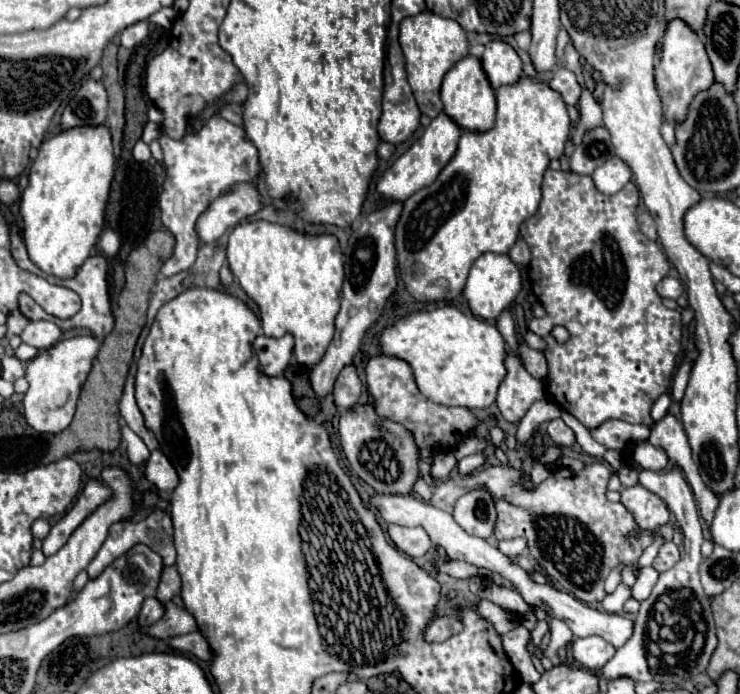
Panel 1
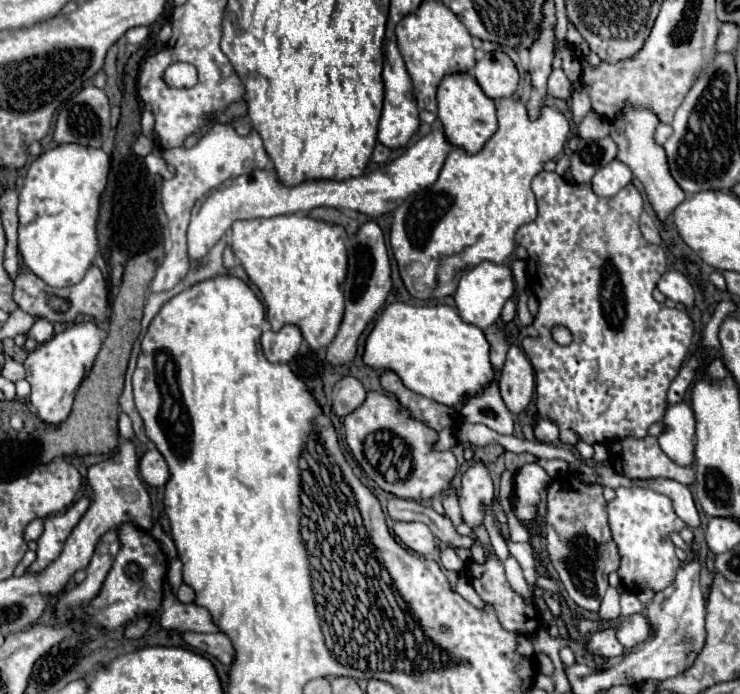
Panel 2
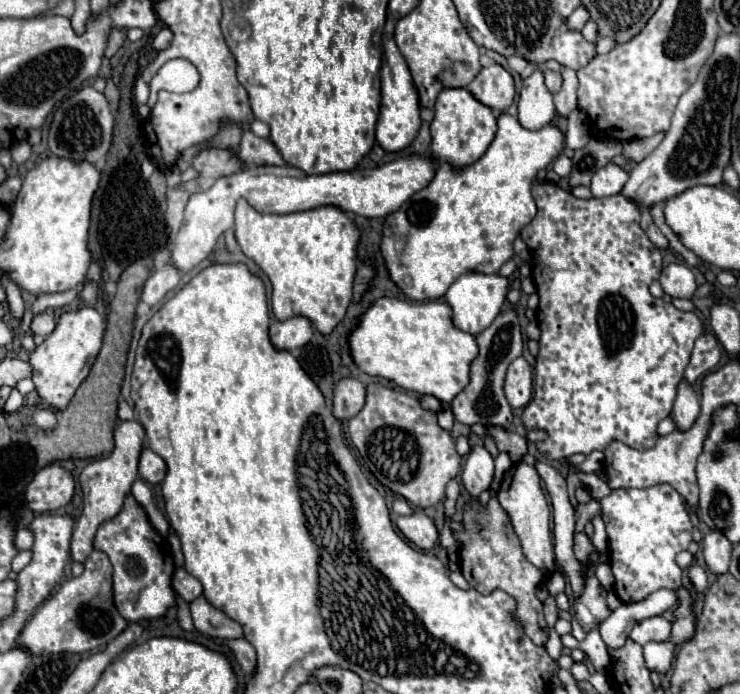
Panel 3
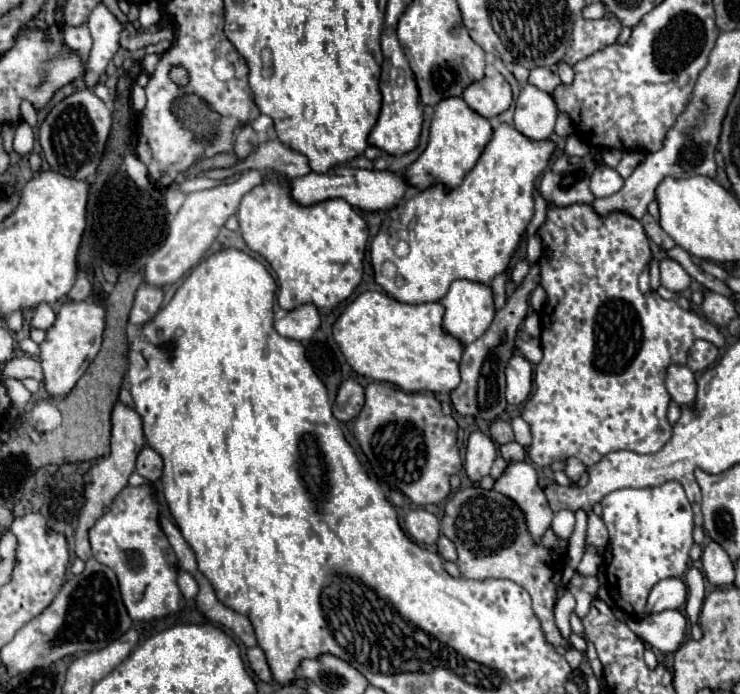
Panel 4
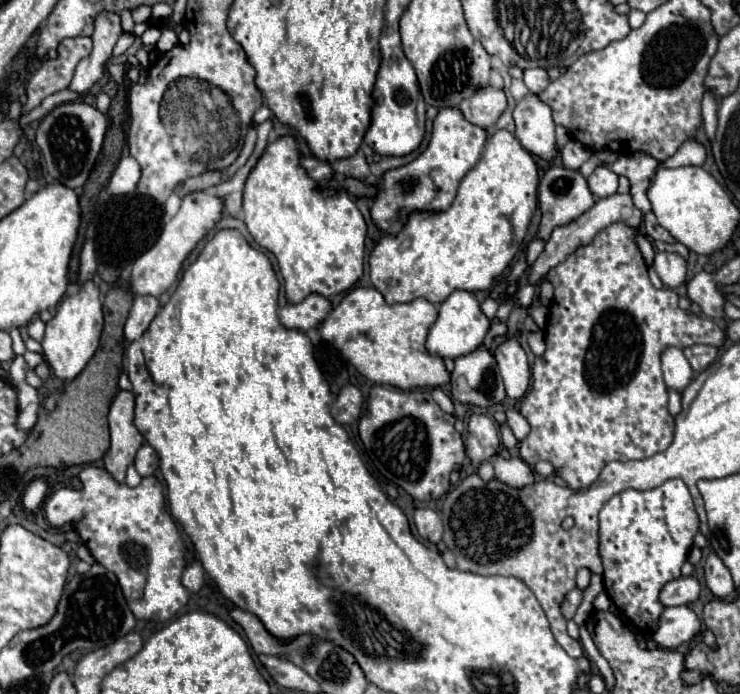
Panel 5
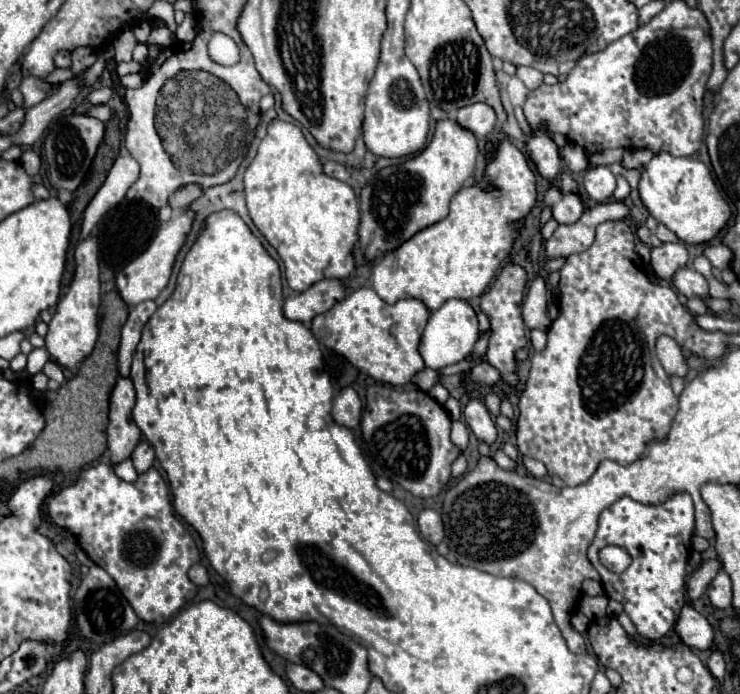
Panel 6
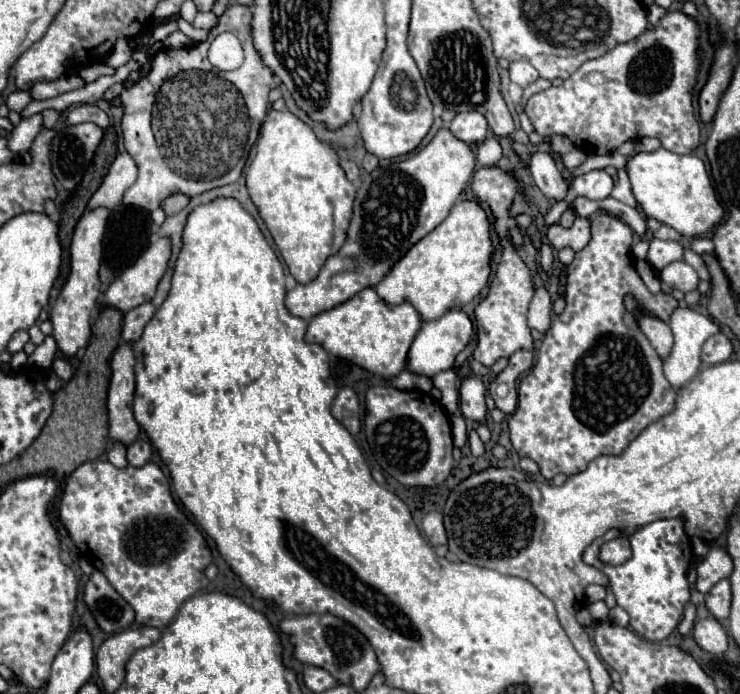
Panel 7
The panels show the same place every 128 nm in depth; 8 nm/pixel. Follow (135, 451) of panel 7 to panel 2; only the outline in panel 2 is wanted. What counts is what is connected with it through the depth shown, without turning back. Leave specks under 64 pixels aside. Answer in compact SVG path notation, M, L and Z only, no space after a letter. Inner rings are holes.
M154 446L148 448L148 452L142 456L142 460L140 460L140 474L150 486L156 486L156 488L166 486L166 482L170 480L168 464L166 464L164 456Z

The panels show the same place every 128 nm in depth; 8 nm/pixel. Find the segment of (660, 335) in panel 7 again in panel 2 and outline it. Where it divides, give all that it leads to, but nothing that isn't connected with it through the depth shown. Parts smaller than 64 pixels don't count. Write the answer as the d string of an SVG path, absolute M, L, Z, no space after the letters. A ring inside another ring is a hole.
M686 402L674 404L662 418L664 430L658 436L662 452L678 466L694 464L694 416Z

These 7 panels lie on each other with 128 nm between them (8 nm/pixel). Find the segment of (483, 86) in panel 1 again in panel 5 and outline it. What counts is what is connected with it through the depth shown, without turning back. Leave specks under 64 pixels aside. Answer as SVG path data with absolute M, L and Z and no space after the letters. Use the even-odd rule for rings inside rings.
M442 108L434 118L428 148L410 164L388 170L378 182L378 194L370 208L376 226L396 234L406 224L408 214L414 210L446 210L452 204L462 178L468 174L470 168L476 166L486 138L486 130L470 124L460 108Z

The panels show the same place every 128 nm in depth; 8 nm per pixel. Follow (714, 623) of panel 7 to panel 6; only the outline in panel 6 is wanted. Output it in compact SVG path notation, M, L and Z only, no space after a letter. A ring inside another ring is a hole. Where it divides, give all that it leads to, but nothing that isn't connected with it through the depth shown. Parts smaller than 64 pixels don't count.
M684 606L678 614L676 626L674 626L676 634L680 636L680 640L690 646L690 648L698 648L698 650L708 650L714 642L714 632L712 626L708 624L708 620L696 612L692 606Z

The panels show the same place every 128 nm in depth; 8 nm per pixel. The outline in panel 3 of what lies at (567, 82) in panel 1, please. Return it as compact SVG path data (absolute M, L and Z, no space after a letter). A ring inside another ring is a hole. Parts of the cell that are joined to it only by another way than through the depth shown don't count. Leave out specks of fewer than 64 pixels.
M544 68L544 78L546 78L548 90L550 90L552 94L556 94L556 92L560 90L560 86L562 86L562 76L560 76L560 72L552 72L552 70Z

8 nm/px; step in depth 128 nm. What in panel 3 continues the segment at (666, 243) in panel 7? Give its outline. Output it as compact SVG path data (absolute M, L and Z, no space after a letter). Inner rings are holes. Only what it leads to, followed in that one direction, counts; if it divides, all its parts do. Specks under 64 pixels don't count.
M670 264L662 270L660 276L662 290L672 298L686 298L690 300L696 292L696 280L692 270L686 264Z

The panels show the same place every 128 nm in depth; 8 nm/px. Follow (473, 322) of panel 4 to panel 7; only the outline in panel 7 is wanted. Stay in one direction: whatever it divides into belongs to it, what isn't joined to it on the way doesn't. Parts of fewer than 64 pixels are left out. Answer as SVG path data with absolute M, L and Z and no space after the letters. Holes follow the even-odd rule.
M450 308L440 318L422 324L422 328L416 334L416 338L410 346L410 352L408 352L408 368L412 372L424 374L424 376L434 376L442 370L448 370L454 366L456 356L464 350L464 346L472 340L472 336L474 336L474 324L472 324L470 316L466 312L462 312L460 308Z

